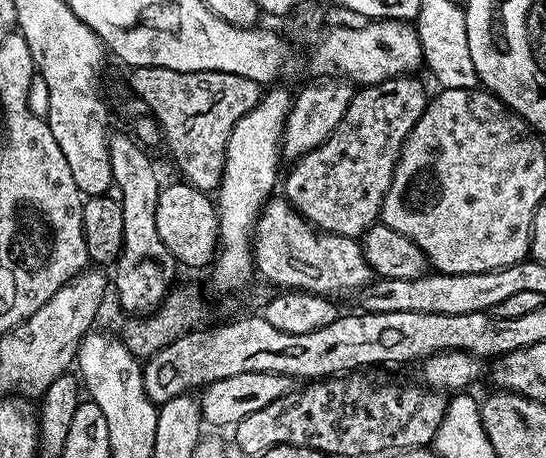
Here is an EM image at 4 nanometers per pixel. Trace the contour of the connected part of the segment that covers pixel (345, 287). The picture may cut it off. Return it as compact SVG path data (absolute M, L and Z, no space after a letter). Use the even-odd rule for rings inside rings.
M283 195L272 196L266 201L259 218L255 220L253 252L258 276L280 285L277 287L283 291L354 294L366 289L373 280L363 246L356 238L316 229L292 209Z

